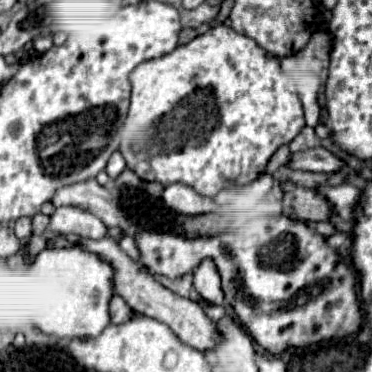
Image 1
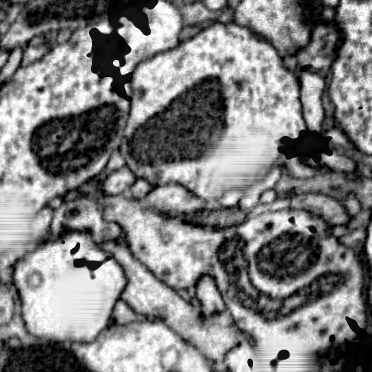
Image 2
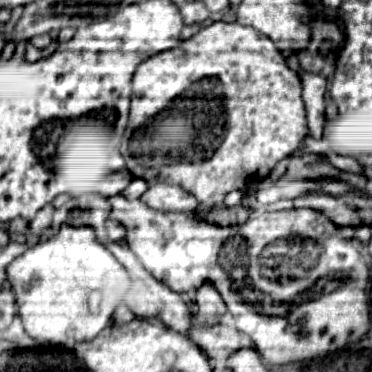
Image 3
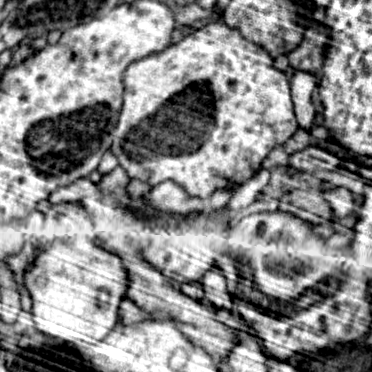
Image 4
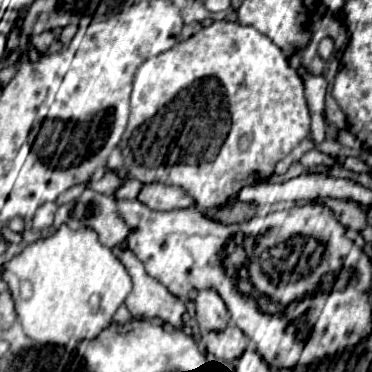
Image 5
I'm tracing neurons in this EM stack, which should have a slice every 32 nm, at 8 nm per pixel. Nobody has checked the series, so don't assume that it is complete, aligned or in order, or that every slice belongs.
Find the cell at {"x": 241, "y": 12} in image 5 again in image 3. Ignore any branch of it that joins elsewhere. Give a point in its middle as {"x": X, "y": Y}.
{"x": 275, "y": 8}

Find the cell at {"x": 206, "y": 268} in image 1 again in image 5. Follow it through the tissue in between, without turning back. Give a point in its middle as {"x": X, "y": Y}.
{"x": 212, "y": 314}

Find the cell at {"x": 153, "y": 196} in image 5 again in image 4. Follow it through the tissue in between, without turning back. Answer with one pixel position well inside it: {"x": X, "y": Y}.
{"x": 168, "y": 197}

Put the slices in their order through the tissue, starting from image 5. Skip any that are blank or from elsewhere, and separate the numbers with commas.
5, 3, 2, 4, 1

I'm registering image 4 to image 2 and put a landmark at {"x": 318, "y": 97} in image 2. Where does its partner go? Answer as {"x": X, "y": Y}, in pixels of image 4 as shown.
{"x": 310, "y": 96}

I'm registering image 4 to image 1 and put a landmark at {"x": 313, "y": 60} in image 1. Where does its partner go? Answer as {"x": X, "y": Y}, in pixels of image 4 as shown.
{"x": 305, "y": 59}

